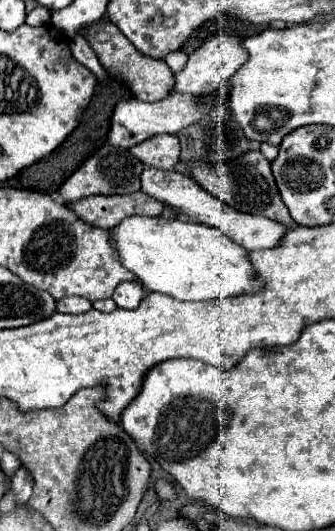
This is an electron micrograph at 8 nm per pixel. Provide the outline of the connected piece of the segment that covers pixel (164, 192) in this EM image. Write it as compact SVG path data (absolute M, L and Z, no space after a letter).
M145 168L143 176L141 176L141 190L165 206L179 208L183 214L187 214L195 222L203 222L207 226L223 230L227 236L231 236L231 240L235 240L237 244L243 244L243 248L247 248L247 250L275 248L275 246L279 246L281 238L287 232L287 226L283 226L275 220L269 220L267 216L253 216L253 214L243 214L243 212L235 212L233 208L227 208L219 198L215 198L207 190L203 190L193 178L187 178L177 170L163 172L157 168Z

